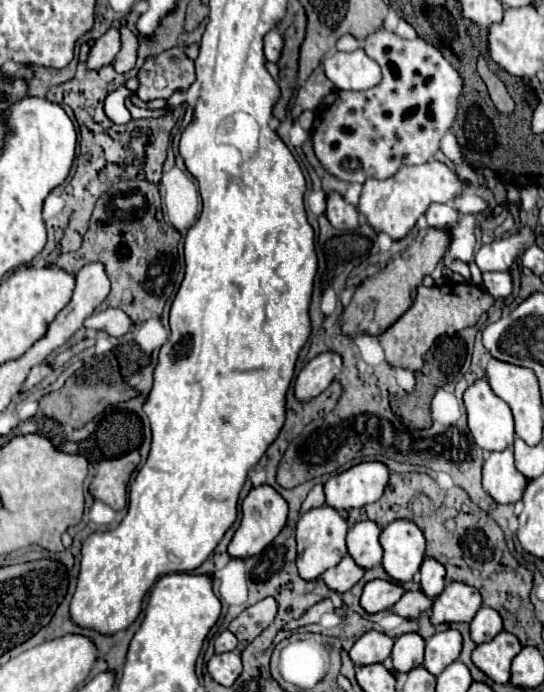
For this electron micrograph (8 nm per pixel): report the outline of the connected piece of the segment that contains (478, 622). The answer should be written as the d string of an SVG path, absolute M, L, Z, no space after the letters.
M482 607L470 623L470 637L476 645L492 641L500 631L502 631L502 619L496 611L490 611L490 607Z

